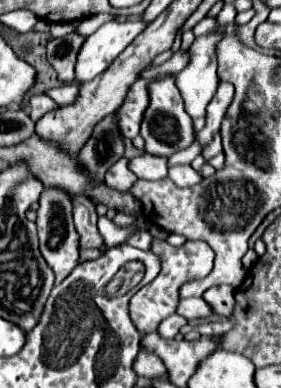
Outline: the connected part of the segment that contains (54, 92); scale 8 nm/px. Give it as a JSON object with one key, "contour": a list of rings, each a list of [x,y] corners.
{"contour":[[[73,81],[73,83],[67,83],[63,87],[57,87],[57,89],[51,89],[47,91],[47,95],[51,99],[55,99],[59,105],[69,105],[71,101],[75,101],[75,97],[79,95],[79,81]]]}

